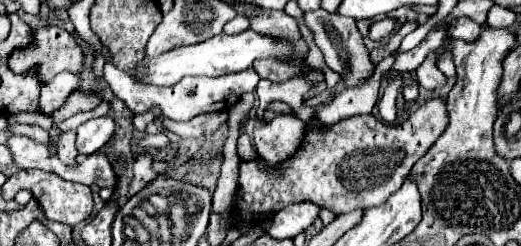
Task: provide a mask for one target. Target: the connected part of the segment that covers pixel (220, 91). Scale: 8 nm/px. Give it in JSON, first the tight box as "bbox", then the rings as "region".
{"bbox":[103,47,259,121],"region":[[[103,47],[103,57],[105,57],[105,81],[109,83],[115,97],[119,97],[135,115],[143,115],[153,107],[159,107],[161,113],[173,121],[189,121],[195,115],[211,111],[229,111],[231,105],[235,105],[243,93],[255,91],[259,81],[259,75],[253,71],[253,67],[249,67],[245,71],[223,77],[185,77],[171,87],[153,87],[153,85],[143,87],[111,63],[107,47]]]}

